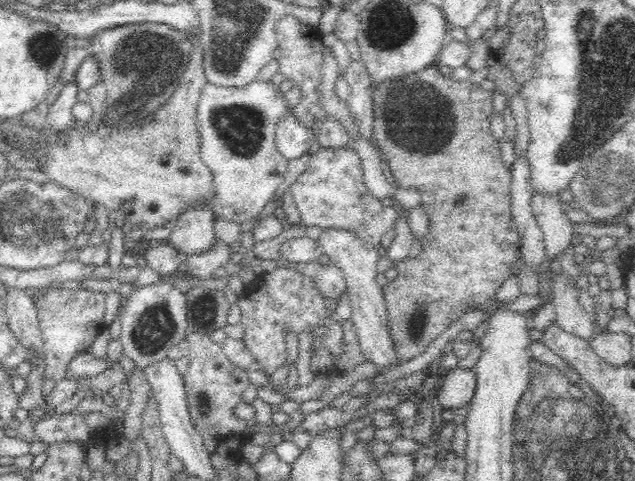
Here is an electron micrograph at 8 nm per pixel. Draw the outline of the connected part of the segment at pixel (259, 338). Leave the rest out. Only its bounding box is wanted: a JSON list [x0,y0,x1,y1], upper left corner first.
[238,269,344,377]

